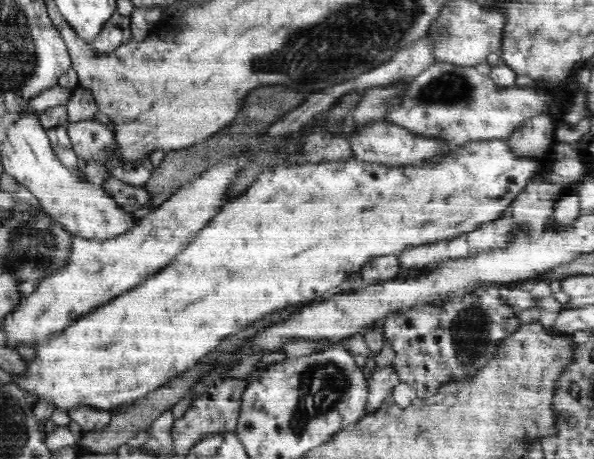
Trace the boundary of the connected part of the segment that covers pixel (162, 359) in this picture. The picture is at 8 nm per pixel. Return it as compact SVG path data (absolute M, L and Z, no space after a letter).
M494 139L489 141L474 141L473 143L461 144L458 148L458 156L452 156L454 150L448 154L450 160L442 160L438 168L392 168L380 163L368 161L356 161L354 158L345 161L322 161L321 163L290 164L286 167L276 167L273 171L262 172L258 178L247 188L246 192L222 205L222 211L216 214L210 223L202 228L191 244L183 249L166 268L157 274L148 276L143 284L137 288L122 293L100 305L92 312L62 330L62 334L54 334L50 340L36 341L33 360L25 363L24 372L28 376L16 378L18 390L30 390L38 396L38 400L50 402L54 407L62 410L72 410L78 407L94 407L112 411L120 404L132 403L145 397L150 391L156 390L172 378L176 379L183 372L189 371L192 366L205 359L210 352L215 351L222 340L242 328L249 327L254 321L263 319L273 311L281 311L283 308L296 305L296 302L308 302L318 297L327 296L334 288L343 288L342 282L346 281L347 275L360 272L362 266L374 257L398 255L408 246L420 246L420 244L435 244L442 240L453 240L460 234L473 232L481 228L486 222L493 222L502 217L506 208L518 196L526 184L542 171L540 158L515 158L511 154L510 147L506 146L506 140Z

